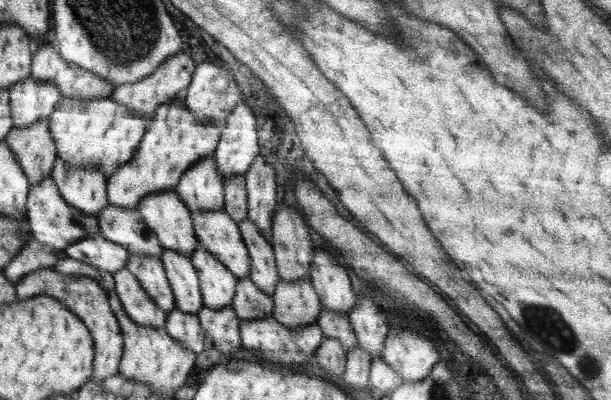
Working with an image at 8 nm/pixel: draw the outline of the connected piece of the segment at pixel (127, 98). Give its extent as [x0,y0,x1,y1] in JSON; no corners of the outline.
[112,51,197,122]

